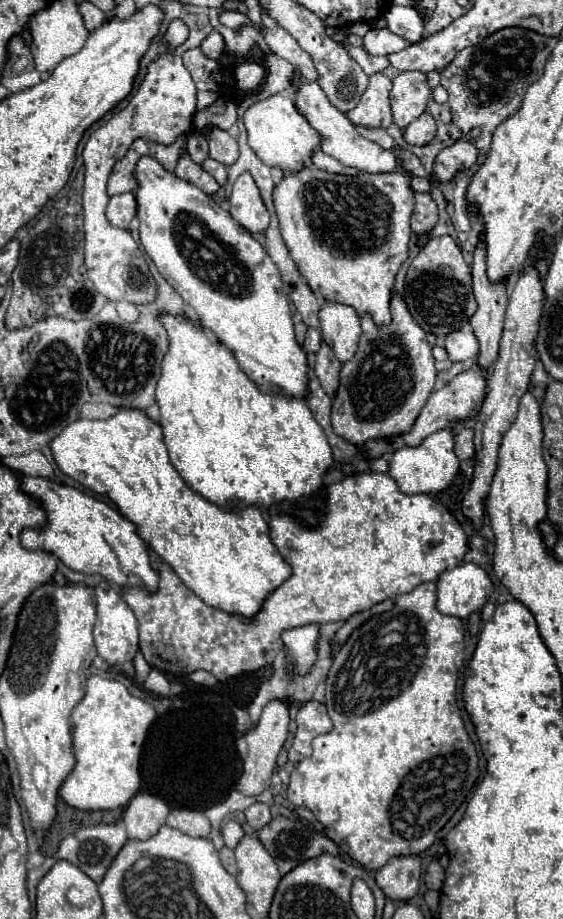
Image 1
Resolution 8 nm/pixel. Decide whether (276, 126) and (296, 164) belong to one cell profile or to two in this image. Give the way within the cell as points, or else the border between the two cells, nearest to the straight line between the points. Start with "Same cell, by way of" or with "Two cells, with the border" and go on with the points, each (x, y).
Same cell, by way of (279, 146)

